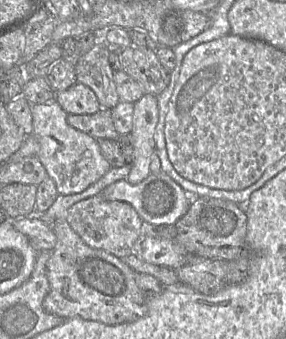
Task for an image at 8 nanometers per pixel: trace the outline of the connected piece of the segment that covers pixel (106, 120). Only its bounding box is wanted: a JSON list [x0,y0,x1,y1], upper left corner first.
[67,109,120,140]

